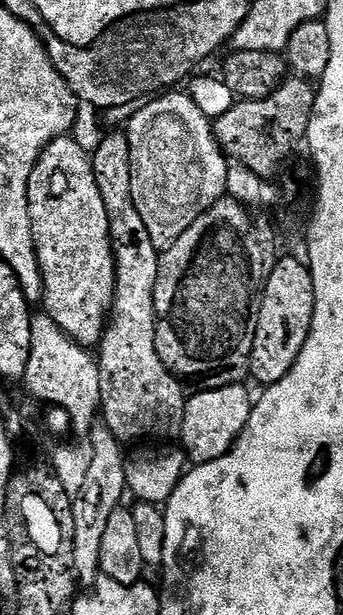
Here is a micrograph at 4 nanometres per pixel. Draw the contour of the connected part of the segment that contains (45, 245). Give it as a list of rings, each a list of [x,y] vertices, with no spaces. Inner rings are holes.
[[[71,135],[59,136],[44,147],[39,162],[34,166],[34,174],[30,174],[28,205],[40,277],[44,283],[43,311],[74,343],[96,346],[104,336],[112,311],[112,298],[116,289],[116,259],[112,253],[106,202],[102,202],[102,194],[98,194],[98,182],[94,182],[92,157],[87,151],[84,153],[78,141],[72,139]]]

